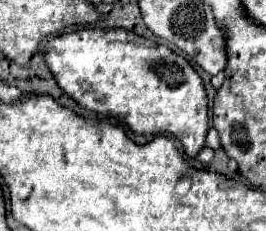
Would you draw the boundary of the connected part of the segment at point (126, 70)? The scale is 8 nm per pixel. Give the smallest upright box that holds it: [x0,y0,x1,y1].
[45,30,209,158]

